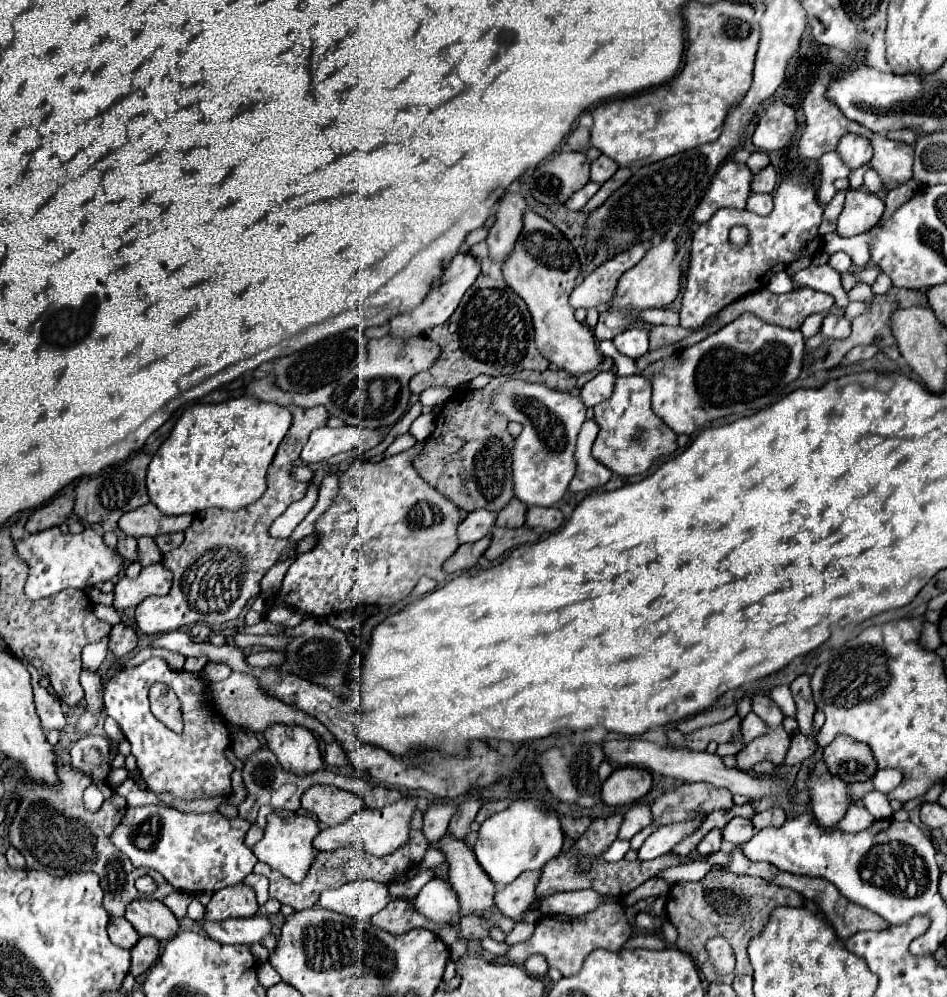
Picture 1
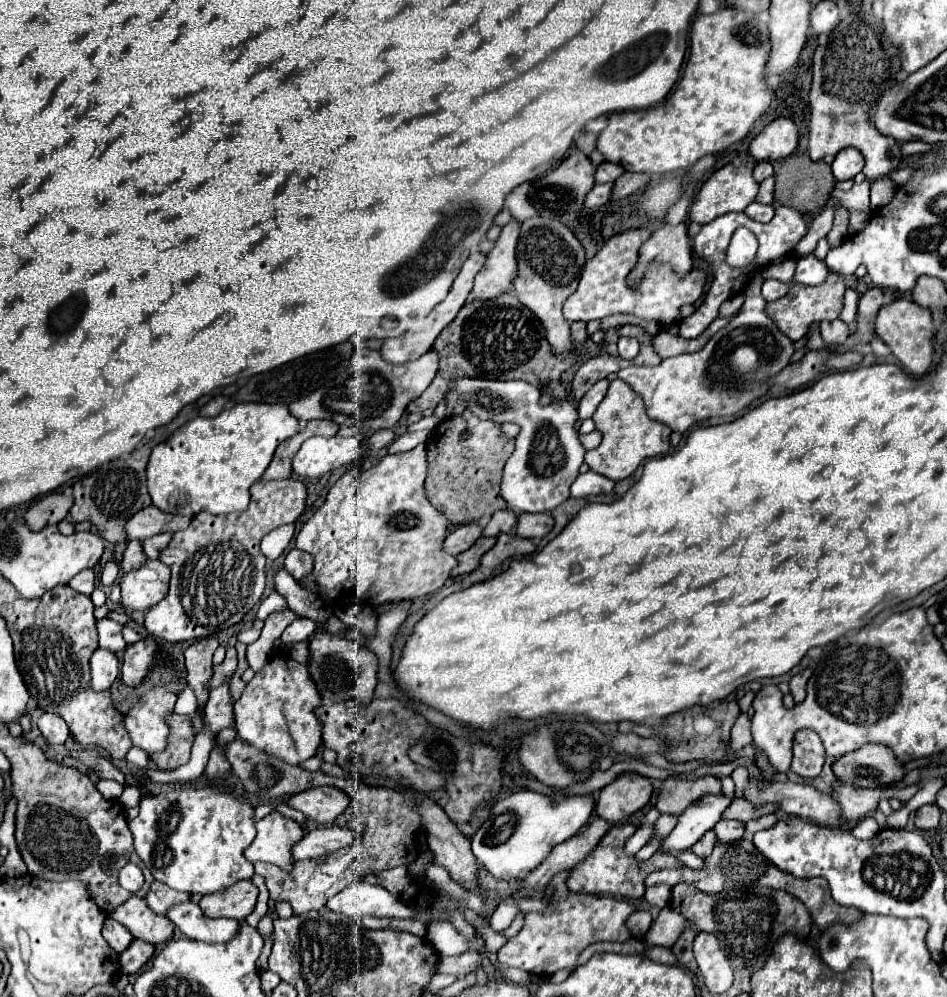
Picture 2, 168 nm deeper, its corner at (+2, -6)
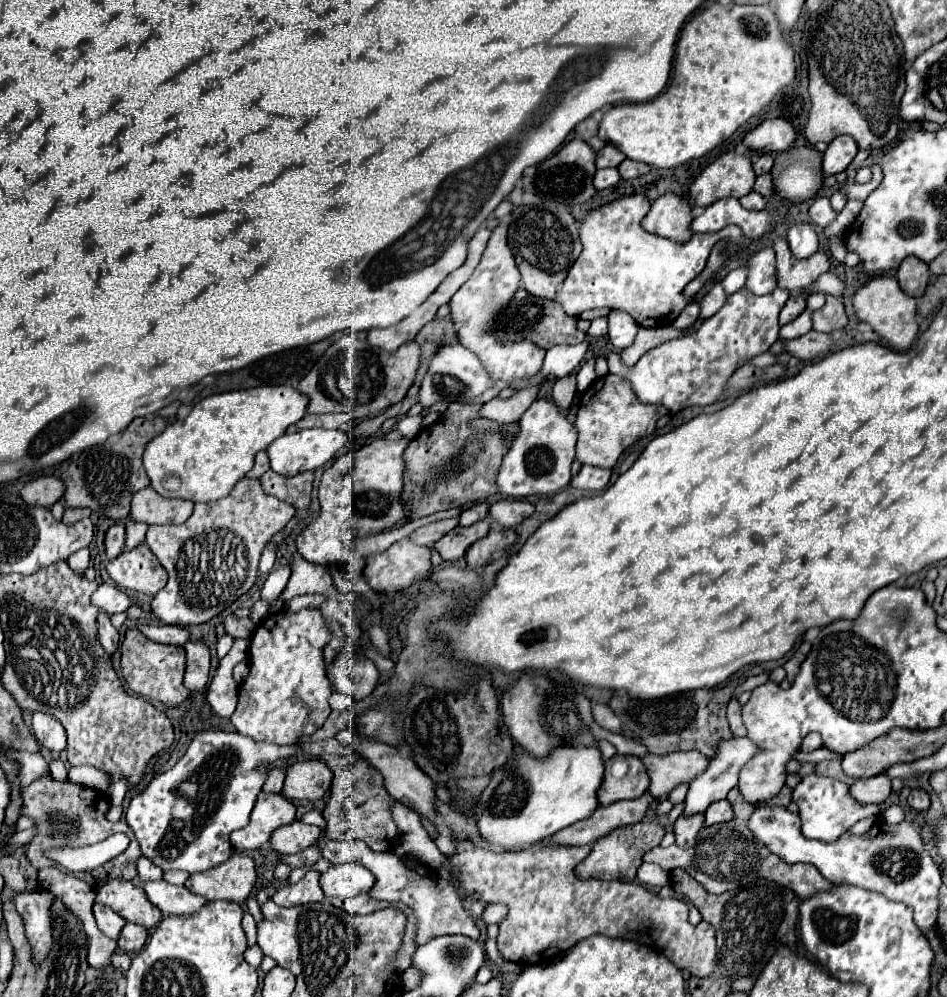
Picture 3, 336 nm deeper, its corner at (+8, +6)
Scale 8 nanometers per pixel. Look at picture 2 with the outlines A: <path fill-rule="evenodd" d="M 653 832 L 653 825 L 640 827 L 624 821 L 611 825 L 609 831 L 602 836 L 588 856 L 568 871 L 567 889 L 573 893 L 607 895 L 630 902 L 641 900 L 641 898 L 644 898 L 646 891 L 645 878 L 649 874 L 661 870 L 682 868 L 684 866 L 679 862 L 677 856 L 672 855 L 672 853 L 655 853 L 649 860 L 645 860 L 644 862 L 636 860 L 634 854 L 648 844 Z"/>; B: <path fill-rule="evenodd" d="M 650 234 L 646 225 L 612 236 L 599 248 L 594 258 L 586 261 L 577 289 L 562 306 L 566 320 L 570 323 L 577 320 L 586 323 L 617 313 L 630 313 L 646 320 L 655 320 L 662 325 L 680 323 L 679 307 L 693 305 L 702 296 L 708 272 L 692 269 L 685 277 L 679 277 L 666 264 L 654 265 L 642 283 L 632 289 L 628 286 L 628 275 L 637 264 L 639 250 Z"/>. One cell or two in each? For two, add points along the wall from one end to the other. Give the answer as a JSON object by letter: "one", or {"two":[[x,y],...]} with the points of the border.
{"A":{"two":[[637,826],[623,845],[623,851],[633,856]]},"B":"one"}

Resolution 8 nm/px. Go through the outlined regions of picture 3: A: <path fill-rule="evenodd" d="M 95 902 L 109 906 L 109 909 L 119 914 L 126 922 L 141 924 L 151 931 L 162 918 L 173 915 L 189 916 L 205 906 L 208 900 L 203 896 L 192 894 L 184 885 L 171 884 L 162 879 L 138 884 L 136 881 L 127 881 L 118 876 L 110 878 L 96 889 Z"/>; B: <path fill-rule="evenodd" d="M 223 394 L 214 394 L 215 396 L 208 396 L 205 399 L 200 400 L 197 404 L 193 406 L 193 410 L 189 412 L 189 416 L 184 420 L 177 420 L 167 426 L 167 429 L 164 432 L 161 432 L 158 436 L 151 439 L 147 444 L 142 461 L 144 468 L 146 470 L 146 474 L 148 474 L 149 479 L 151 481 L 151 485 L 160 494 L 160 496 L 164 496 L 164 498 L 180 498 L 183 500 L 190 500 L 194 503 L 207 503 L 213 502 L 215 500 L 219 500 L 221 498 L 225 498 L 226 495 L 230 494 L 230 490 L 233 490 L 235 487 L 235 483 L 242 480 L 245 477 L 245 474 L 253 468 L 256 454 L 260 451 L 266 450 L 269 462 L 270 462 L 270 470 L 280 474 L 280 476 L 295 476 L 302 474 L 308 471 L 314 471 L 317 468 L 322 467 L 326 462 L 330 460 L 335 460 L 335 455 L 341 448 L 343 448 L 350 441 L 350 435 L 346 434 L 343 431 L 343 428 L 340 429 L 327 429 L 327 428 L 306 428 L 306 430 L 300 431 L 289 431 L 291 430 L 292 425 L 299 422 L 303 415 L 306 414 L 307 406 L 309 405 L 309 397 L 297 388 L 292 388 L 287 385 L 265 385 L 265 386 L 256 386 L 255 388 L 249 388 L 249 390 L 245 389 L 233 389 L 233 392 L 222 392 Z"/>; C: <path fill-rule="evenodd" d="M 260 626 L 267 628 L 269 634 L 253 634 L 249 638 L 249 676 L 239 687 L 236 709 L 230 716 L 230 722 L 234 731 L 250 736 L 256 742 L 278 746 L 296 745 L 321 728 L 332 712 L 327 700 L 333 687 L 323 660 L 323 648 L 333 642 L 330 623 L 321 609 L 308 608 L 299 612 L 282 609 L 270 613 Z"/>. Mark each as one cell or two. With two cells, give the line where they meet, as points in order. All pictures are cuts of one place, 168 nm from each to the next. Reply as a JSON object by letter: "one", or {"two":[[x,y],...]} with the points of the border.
{"A":{"two":[[140,884],[139,887],[145,896],[160,911],[163,917]]},"B":{"two":[[289,431],[277,437],[266,449]]},"C":"one"}

